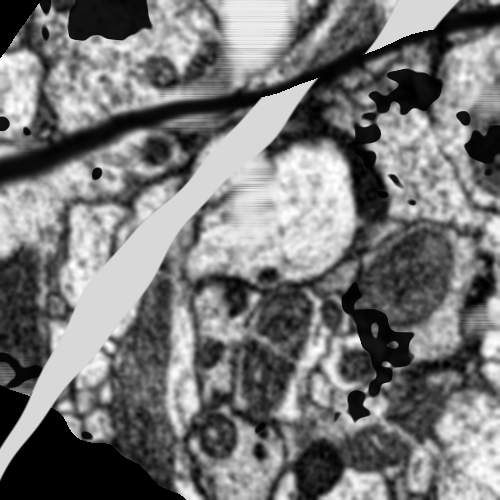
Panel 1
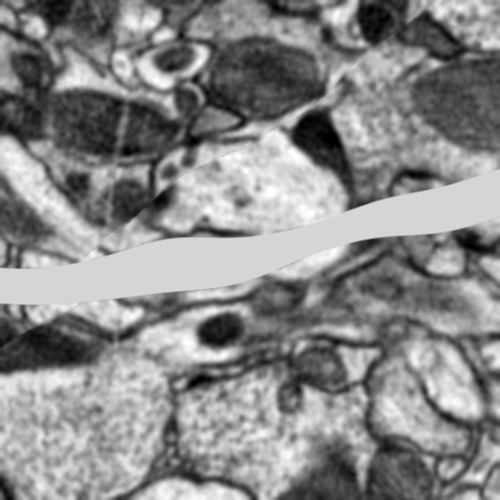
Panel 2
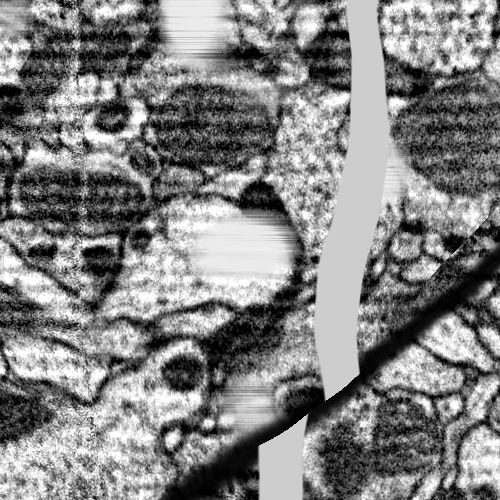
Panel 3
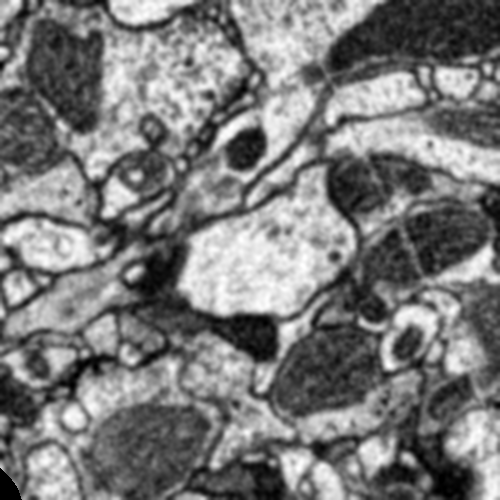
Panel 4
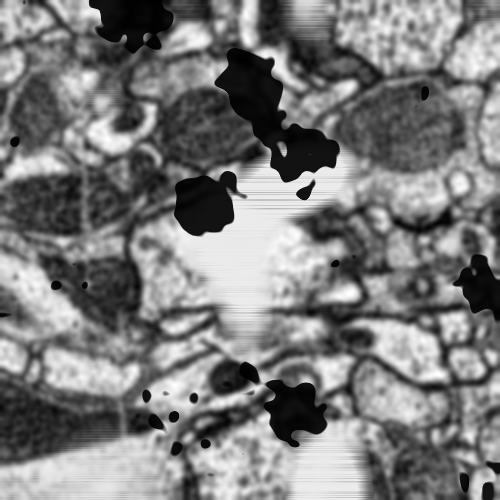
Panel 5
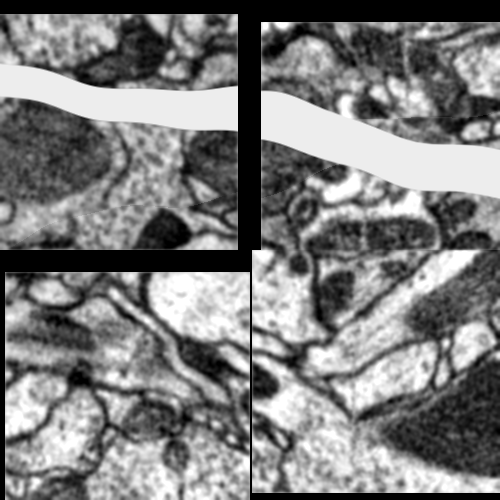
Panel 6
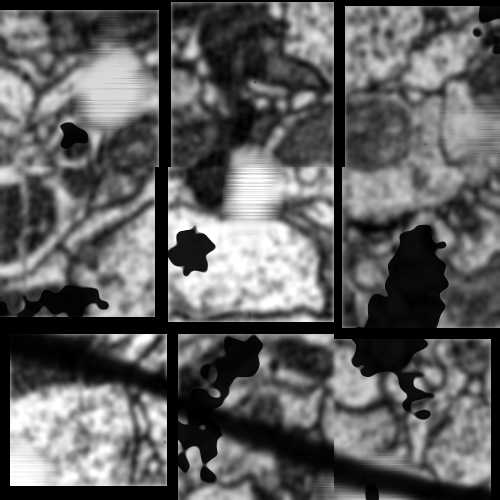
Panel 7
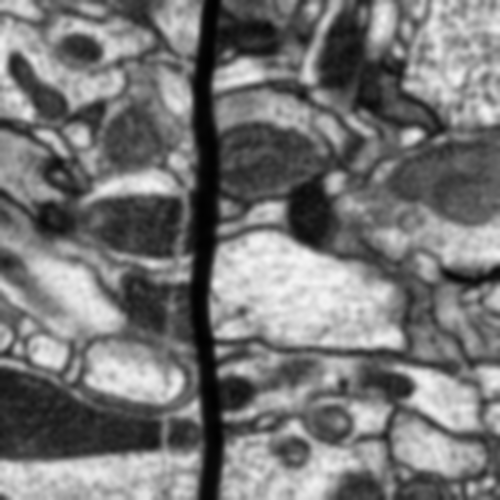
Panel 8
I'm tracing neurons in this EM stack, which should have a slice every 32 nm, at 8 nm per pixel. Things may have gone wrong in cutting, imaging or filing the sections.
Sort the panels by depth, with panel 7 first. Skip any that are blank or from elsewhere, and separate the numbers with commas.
7, 8, 5, 4, 2, 6, 3, 1

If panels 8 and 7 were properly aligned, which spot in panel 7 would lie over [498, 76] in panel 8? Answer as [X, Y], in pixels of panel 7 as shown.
[384, 29]

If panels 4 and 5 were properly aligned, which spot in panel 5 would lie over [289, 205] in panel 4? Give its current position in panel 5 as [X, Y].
[178, 295]

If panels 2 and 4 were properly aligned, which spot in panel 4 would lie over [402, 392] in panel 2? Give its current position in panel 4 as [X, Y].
[67, 203]

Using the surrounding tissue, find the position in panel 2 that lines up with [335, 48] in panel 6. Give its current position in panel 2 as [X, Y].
[219, 1]

